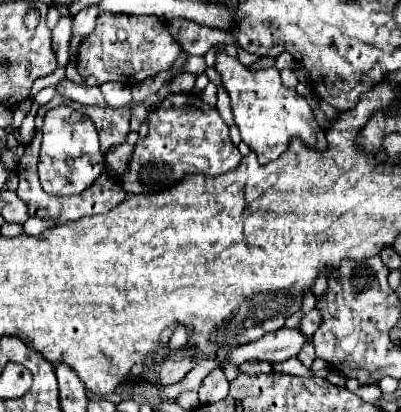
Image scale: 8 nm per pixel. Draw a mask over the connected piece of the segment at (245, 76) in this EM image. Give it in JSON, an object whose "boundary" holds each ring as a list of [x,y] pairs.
{"boundary":[[[225,52],[217,54],[215,70],[223,78],[223,86],[231,98],[235,126],[241,132],[243,142],[257,154],[259,164],[267,164],[279,158],[293,138],[301,138],[303,144],[315,150],[327,150],[327,138],[321,126],[315,122],[315,116],[303,96],[295,90],[289,90],[281,84],[279,70],[269,68],[263,72],[249,72],[237,58],[227,56]]]}

